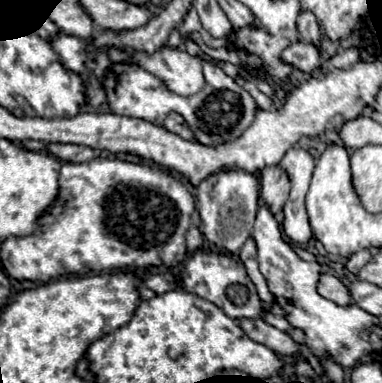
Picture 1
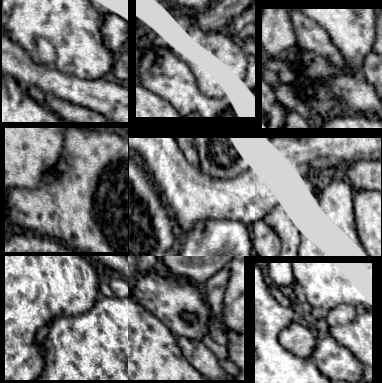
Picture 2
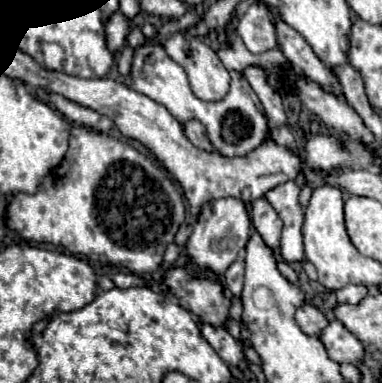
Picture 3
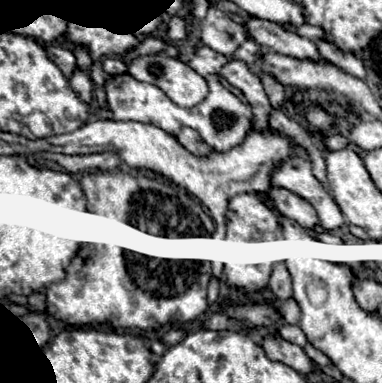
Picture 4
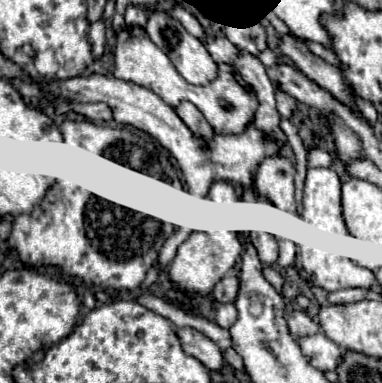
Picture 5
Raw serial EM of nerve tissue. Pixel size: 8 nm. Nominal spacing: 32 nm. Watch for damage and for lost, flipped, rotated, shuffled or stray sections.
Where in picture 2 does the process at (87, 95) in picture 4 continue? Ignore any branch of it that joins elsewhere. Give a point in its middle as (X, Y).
(115, 29)

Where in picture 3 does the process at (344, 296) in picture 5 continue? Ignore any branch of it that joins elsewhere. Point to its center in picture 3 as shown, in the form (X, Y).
(351, 296)

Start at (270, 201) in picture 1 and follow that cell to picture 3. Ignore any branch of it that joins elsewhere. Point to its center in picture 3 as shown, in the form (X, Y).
(266, 218)

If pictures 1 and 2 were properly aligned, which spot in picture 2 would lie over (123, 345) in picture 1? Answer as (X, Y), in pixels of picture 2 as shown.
(79, 332)

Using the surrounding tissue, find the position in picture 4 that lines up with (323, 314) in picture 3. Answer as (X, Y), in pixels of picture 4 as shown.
(381, 286)

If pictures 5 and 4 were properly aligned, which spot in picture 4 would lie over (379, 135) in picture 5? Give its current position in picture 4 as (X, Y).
(374, 89)

